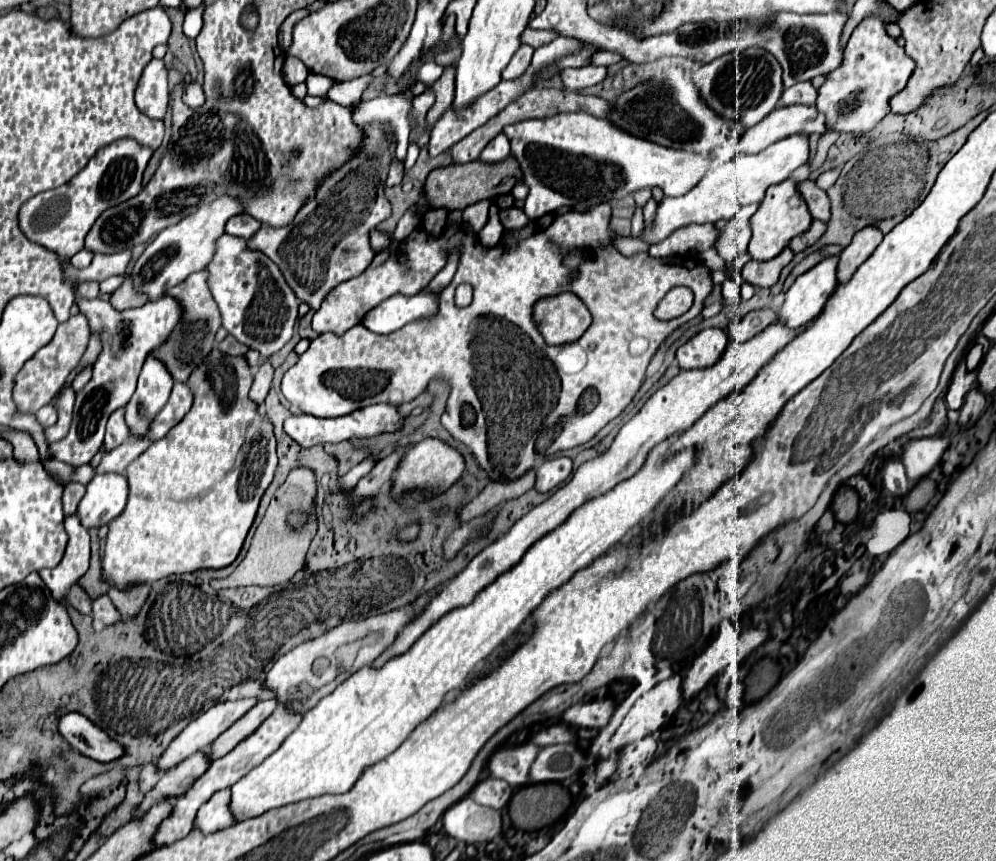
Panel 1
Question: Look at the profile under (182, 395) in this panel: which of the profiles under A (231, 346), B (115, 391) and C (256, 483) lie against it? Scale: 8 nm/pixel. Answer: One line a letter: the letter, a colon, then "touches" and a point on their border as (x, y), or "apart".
A: apart
B: apart
C: touches (183, 417)

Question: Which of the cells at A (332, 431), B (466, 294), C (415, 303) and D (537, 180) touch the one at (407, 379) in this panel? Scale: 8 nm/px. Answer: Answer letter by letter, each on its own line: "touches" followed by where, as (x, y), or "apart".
A: touches (347, 413)
B: touches (471, 299)
C: touches (408, 322)
D: touches (601, 202)

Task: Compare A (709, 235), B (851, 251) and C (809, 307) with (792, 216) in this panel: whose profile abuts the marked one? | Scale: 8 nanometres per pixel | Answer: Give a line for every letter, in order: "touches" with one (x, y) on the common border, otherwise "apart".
A: apart
B: apart
C: apart

